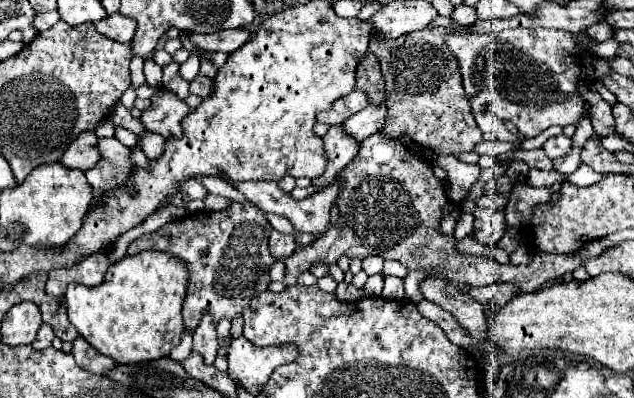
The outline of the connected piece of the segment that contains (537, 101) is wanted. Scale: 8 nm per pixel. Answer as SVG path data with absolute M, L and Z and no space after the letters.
M517 28L517 30L503 30L499 34L493 36L475 36L475 34L447 34L447 44L451 48L451 52L455 52L457 60L459 60L459 70L463 76L463 88L469 100L469 106L475 114L479 112L493 112L495 116L499 116L501 120L511 120L519 132L525 138L533 138L539 136L543 130L547 130L553 124L559 126L567 126L573 124L577 126L581 118L591 114L591 104L579 94L579 84L583 82L581 78L575 78L573 82L567 82L565 86L561 86L561 78L569 78L567 76L567 62L573 62L581 72L591 66L591 80L595 82L603 82L605 76L611 76L615 70L611 68L611 58L601 58L595 56L591 52L591 62L585 62L583 52L589 52L575 34L565 32L565 30L527 30L527 28Z

